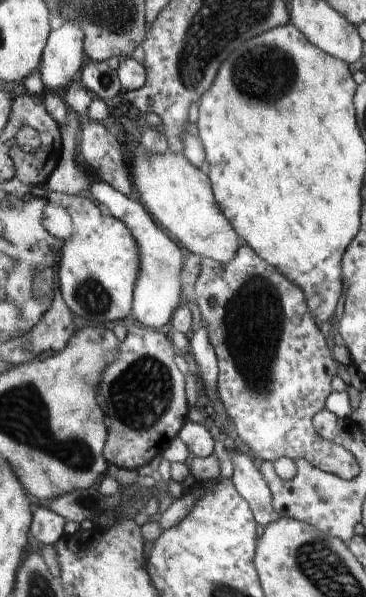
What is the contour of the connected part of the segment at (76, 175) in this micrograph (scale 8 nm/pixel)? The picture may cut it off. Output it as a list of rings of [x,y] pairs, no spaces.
[[[67,108],[67,122],[65,126],[60,126],[59,130],[61,132],[61,159],[45,184],[55,193],[80,195],[80,192],[85,192],[92,185],[88,175],[82,173],[74,161],[78,119],[81,119],[79,114]]]

